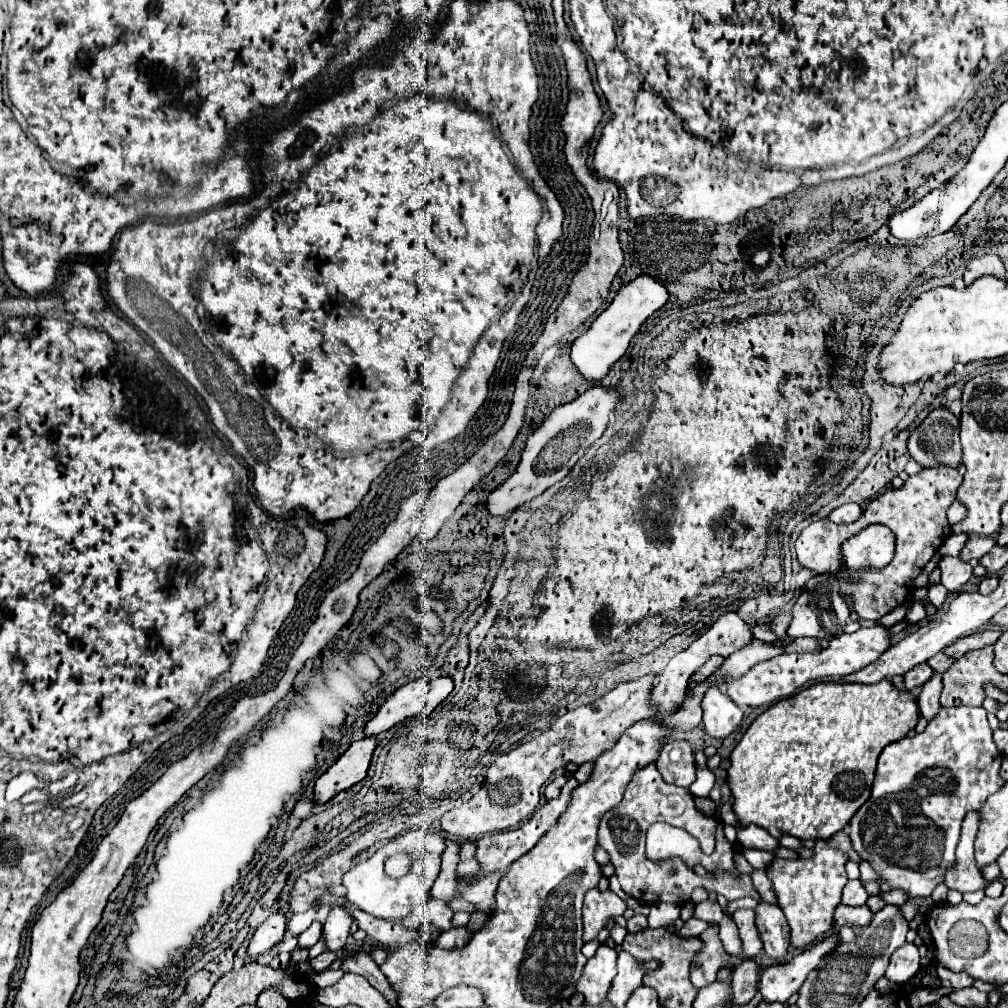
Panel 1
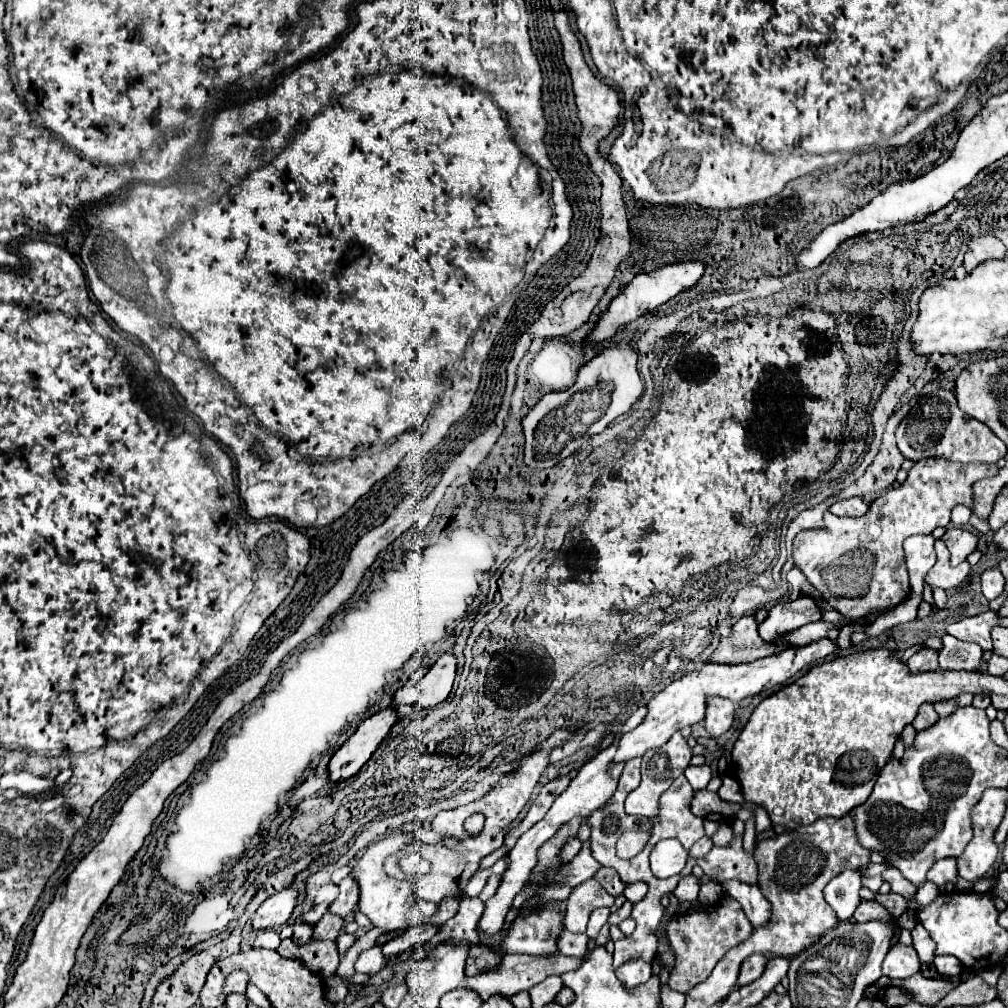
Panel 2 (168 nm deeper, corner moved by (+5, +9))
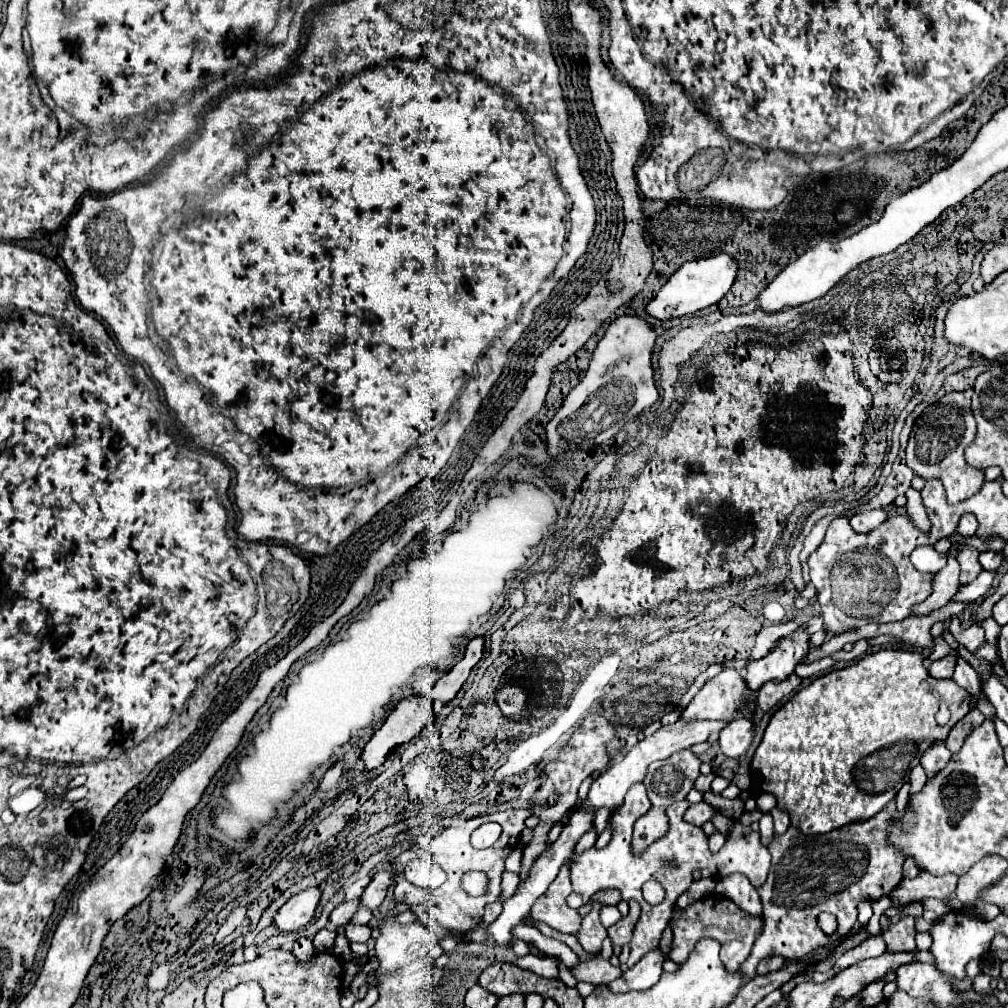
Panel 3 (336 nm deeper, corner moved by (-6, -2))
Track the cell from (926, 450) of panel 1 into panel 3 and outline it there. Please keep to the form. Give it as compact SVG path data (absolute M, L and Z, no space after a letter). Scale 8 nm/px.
M952 392L940 398L936 404L928 406L922 416L914 422L908 446L906 464L922 478L940 478L946 488L948 504L956 504L978 492L984 482L984 470L970 466L964 458L964 450L976 438L976 420L970 410L970 402L962 392Z

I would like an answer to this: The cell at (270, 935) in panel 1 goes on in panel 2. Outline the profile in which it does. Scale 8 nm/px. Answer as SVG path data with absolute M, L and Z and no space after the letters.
M287 887L261 903L261 907L253 915L253 929L265 929L287 923L293 909L297 905L297 887Z

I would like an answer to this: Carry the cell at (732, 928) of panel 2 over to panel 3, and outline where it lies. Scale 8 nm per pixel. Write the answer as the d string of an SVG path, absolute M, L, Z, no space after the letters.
M706 896L694 904L690 904L684 910L684 918L680 918L678 922L672 924L674 930L674 948L670 952L670 960L674 960L676 964L684 964L690 956L690 952L694 950L696 942L702 938L712 938L718 940L722 946L722 964L726 966L728 972L738 970L738 966L748 958L750 950L752 950L752 942L760 932L760 920L758 918L750 918L746 914L742 914L730 900L726 898L718 898L716 896Z

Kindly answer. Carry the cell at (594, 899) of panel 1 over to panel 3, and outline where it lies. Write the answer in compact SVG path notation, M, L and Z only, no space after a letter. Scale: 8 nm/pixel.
M594 902L592 912L582 918L582 926L580 926L578 934L576 934L576 938L582 944L582 948L586 952L590 952L590 954L598 954L600 948L602 948L602 940L608 936L606 928L600 924L600 918L598 918L600 908L602 908L602 904Z

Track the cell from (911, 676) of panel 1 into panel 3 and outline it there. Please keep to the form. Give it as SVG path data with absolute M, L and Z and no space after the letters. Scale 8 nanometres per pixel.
M950 654L950 656L944 656L940 660L934 660L930 664L928 672L932 678L952 678L954 666L956 666L956 658L954 658L954 654Z

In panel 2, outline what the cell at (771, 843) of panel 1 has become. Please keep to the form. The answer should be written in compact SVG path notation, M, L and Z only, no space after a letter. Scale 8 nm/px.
M707 789L695 791L695 795L691 799L691 813L699 815L699 817L707 817L709 813L721 813L723 817L733 819L739 809L741 809L741 805L727 803L727 801L719 799L717 793L711 793Z

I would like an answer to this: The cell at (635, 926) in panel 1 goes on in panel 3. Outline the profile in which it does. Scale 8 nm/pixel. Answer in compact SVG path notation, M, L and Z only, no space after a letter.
M628 902L630 904L630 914L624 916L620 922L616 922L614 926L608 928L608 938L614 942L614 944L628 944L632 940L632 934L634 934L634 926L640 918L640 906L636 902Z

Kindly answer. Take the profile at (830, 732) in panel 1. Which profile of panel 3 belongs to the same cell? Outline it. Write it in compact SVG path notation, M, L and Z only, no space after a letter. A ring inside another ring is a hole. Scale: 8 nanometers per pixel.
M880 650L848 668L816 678L788 700L770 718L750 770L760 776L762 792L770 792L778 800L778 808L790 814L790 826L802 834L828 834L834 828L872 818L894 800L914 762L920 762L926 744L946 740L950 728L970 712L970 702L972 696L954 680L934 680L918 652ZM942 704L950 712L944 724L936 722Z

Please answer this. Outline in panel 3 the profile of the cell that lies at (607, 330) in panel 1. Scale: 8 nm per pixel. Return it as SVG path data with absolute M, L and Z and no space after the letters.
M718 254L712 258L700 258L682 264L668 282L660 288L660 292L650 300L646 306L646 312L656 320L670 320L678 316L686 316L692 312L698 312L702 308L708 308L724 298L724 294L730 290L734 278L736 278L738 264L728 254Z

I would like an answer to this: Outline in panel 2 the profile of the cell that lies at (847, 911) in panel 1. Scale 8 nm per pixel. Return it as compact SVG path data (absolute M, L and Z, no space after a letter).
M861 901L861 905L857 907L855 911L855 919L859 923L865 923L865 921L873 921L873 919L879 919L879 921L893 921L893 933L897 929L895 925L895 919L883 909L883 905L879 905L877 901Z

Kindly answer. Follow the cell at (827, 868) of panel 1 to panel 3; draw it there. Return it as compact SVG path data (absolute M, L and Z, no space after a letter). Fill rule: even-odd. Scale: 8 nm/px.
M890 808L878 812L876 816L858 822L858 824L850 824L850 826L842 826L838 830L832 830L828 834L822 836L802 836L798 834L796 828L788 828L786 834L776 834L774 840L770 842L768 850L772 854L772 866L770 866L770 874L766 884L762 884L762 888L758 888L762 906L764 906L764 930L760 934L760 938L754 942L754 948L748 956L748 960L744 964L740 964L740 974L744 978L754 978L756 976L756 966L770 956L782 956L788 962L800 962L802 958L806 958L810 952L818 950L818 948L828 948L838 944L842 938L846 938L848 934L852 934L854 924L856 924L856 904L860 900L878 900L882 896L888 896L892 892L892 888L896 888L902 880L902 862L904 856L894 852L894 848L890 848L886 844L886 828L888 822L892 820L892 812ZM820 912L832 912L840 926L836 930L834 936L826 936L818 924L816 918Z

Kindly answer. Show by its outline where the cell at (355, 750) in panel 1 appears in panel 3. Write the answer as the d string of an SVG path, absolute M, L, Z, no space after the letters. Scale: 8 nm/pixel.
M428 696L402 700L366 744L360 756L364 770L376 770L402 742L410 742L414 736L418 736L422 728L432 720L432 706L434 702Z

